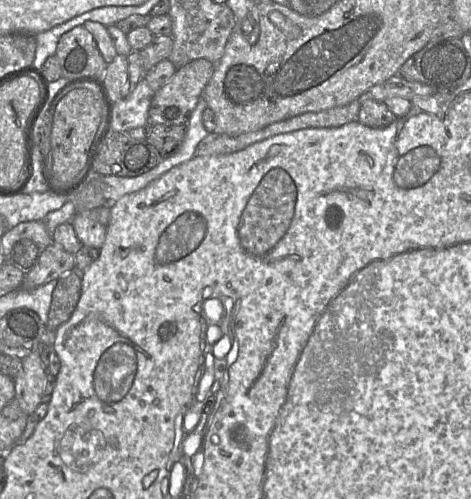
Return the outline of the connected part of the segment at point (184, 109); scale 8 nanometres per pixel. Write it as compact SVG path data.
M197 59L178 68L170 80L155 91L148 109L149 123L186 126L204 88L214 73L215 66L216 64L207 59Z

